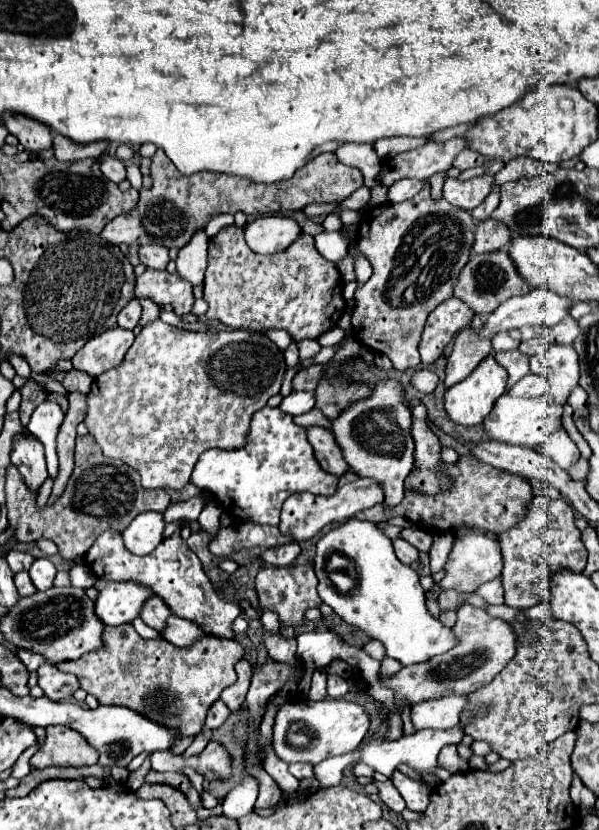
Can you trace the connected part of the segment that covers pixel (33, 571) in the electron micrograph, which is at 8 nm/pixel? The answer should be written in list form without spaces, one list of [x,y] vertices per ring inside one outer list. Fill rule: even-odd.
[[[36,559],[30,567],[30,579],[38,591],[48,591],[54,585],[56,567],[48,559]]]

